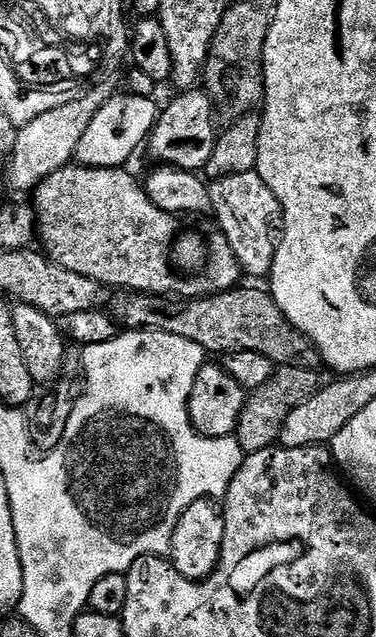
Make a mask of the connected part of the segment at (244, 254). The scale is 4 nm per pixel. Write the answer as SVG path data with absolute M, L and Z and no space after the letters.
M257 171L217 178L210 185L210 207L213 216L218 216L216 224L228 239L243 274L267 278L277 249L275 236L272 237L272 225L279 222L282 207L264 179L260 179Z

